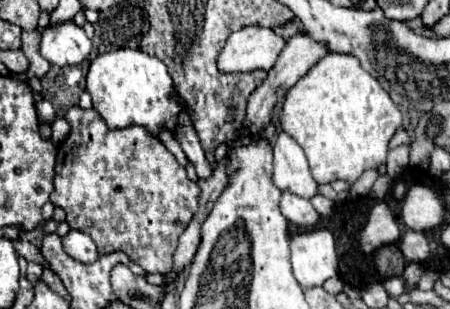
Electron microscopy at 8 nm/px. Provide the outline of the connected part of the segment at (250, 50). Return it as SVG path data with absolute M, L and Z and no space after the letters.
M244 26L230 34L220 52L218 66L222 72L270 70L280 56L286 40L272 28Z

